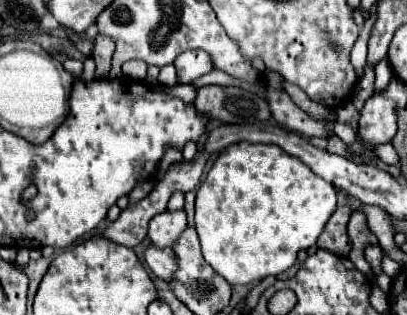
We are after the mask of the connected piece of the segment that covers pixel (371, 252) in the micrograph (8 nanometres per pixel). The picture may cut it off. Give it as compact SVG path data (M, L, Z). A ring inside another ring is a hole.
M367 245L367 247L365 247L365 259L367 259L367 263L373 267L373 271L377 271L379 265L381 265L381 259L383 259L381 247L379 247L379 245Z

